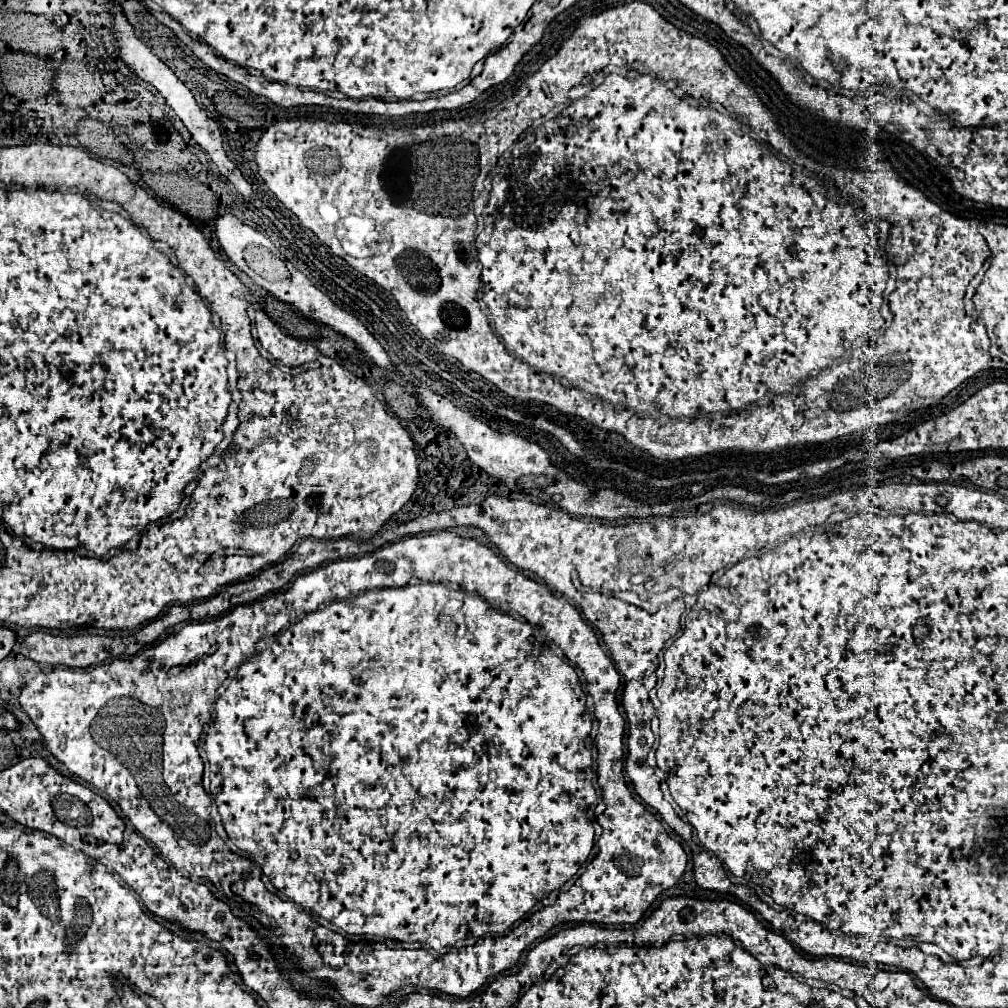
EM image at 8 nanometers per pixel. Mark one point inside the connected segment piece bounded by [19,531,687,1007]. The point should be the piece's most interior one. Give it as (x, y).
(411, 764)

